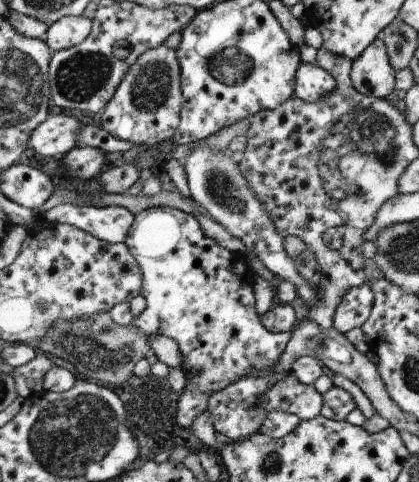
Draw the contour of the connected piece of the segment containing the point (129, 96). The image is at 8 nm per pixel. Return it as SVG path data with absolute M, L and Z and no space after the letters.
M167 45L146 51L127 72L99 124L113 137L141 145L155 145L174 137L182 122L182 65L178 50Z

